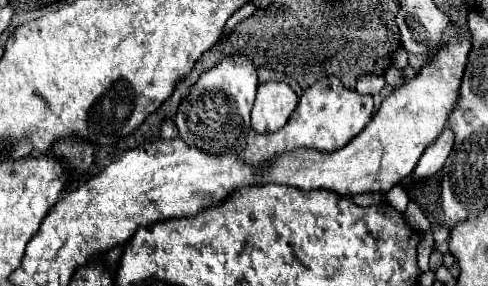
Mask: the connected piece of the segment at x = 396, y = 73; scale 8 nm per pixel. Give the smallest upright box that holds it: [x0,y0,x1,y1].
[386,67,406,87]

